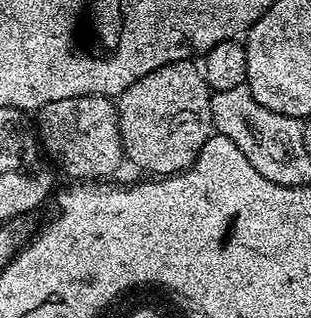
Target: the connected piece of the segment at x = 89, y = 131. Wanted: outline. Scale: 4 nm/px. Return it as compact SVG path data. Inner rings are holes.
M78 96L49 102L37 112L37 135L54 167L75 182L99 182L124 167L119 110L114 99L105 96Z

